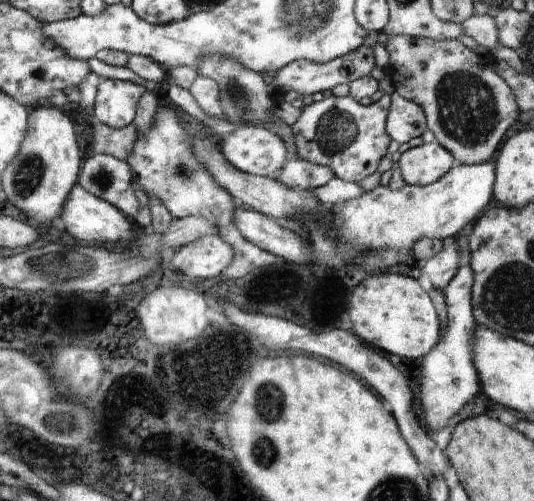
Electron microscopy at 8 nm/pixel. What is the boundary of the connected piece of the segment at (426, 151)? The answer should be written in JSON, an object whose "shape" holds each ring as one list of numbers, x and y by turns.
{"shape":[[434,141,409,148,398,162,406,184,426,186,445,177,455,167,456,159,447,148]]}

